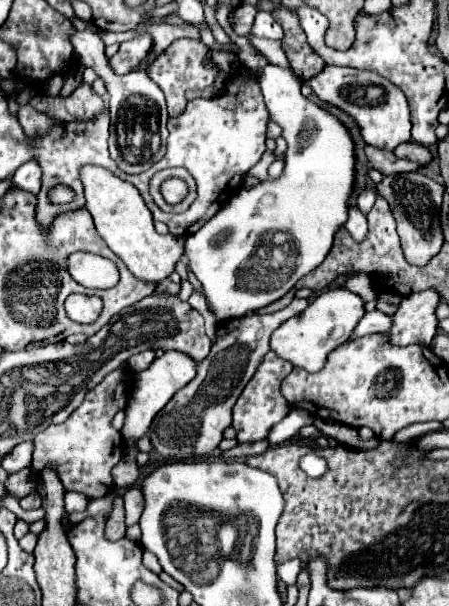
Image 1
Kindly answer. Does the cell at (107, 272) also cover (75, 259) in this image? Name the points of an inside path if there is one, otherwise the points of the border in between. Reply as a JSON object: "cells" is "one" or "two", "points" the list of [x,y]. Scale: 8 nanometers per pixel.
{"cells":"one","points":[[89,271]]}

